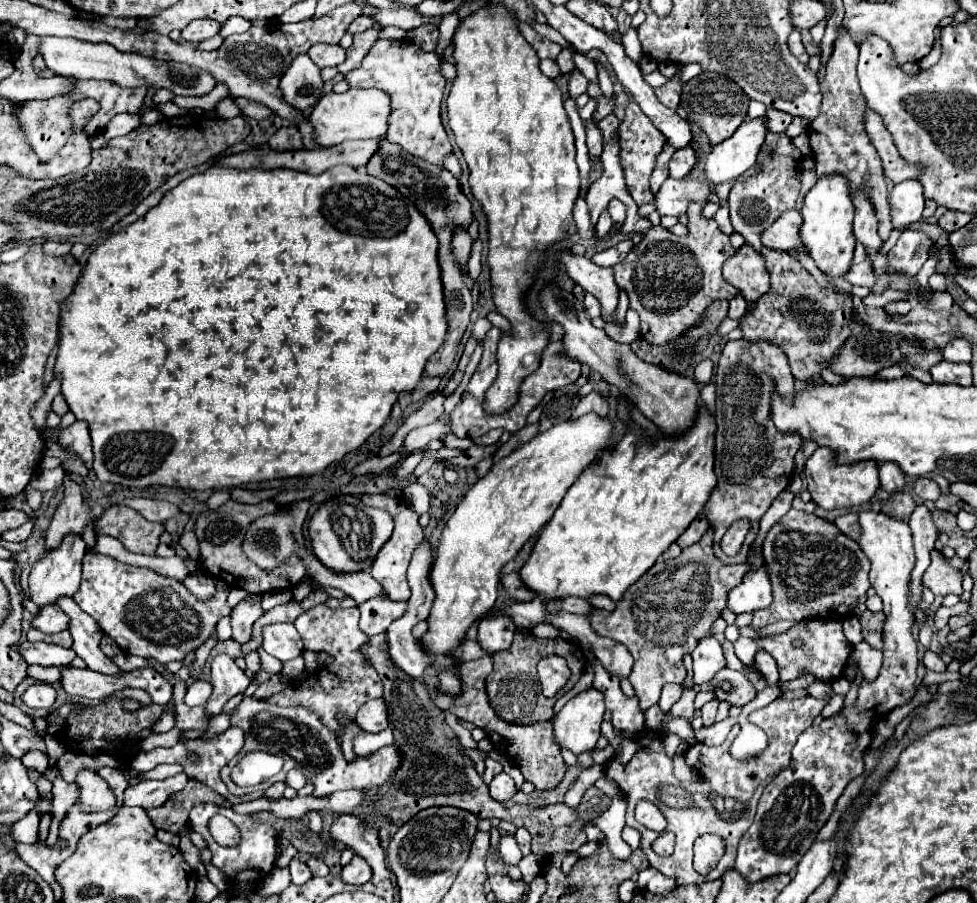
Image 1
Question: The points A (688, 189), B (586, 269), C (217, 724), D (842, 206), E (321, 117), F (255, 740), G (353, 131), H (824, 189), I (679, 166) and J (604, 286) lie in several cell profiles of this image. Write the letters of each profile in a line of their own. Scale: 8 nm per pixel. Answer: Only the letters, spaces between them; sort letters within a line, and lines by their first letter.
A
B J
C
D H
E G
F
I

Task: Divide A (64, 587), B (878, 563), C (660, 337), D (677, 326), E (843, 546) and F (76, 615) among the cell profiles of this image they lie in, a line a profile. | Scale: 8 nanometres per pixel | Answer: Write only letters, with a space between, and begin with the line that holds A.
A
B
C D
E
F

